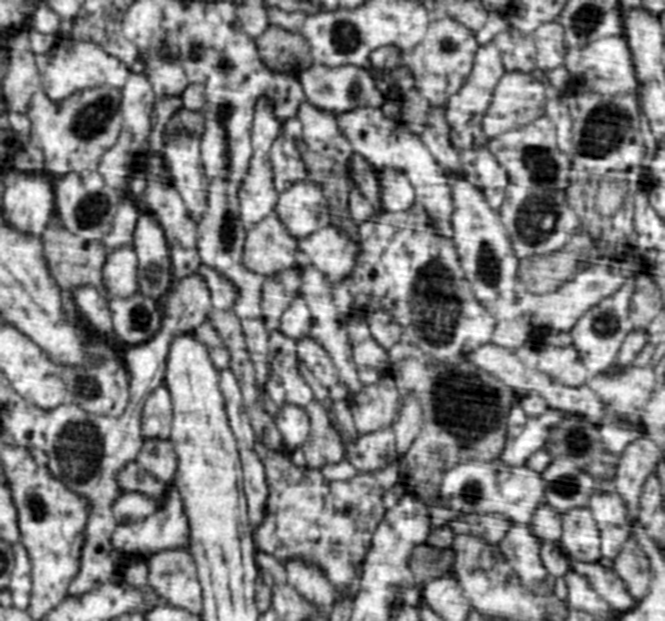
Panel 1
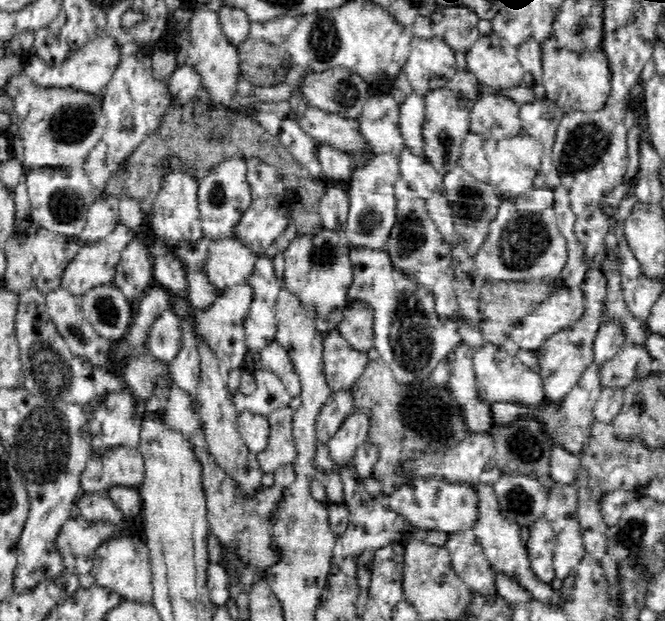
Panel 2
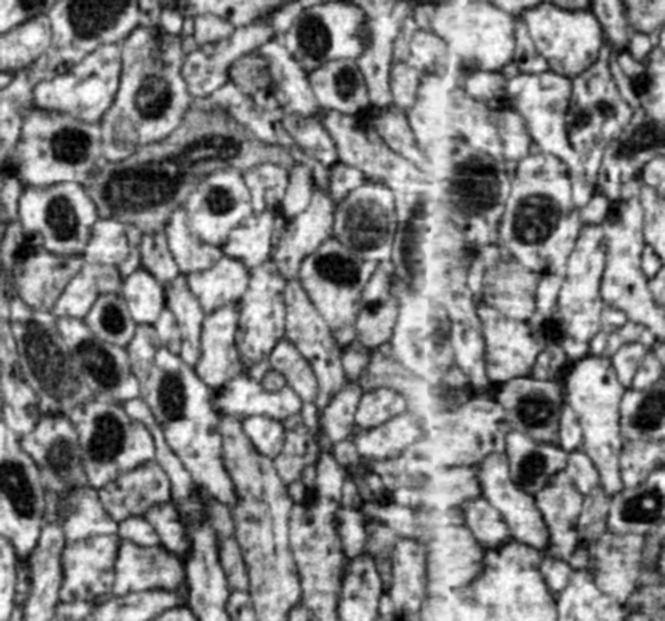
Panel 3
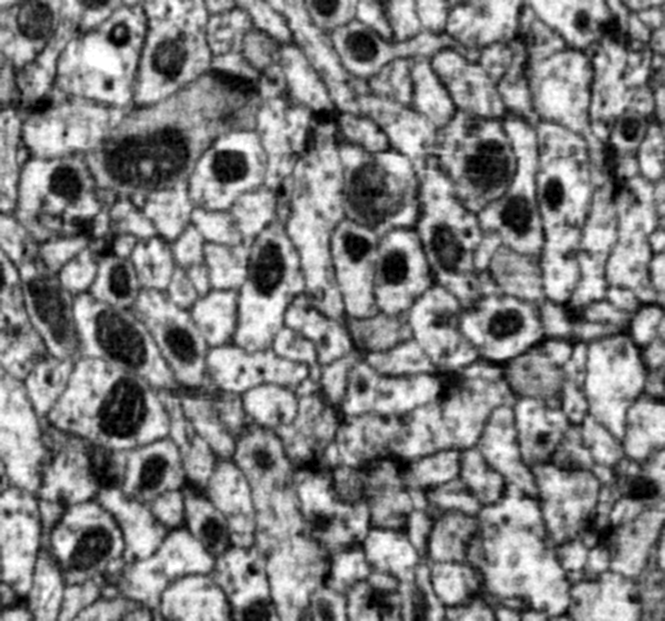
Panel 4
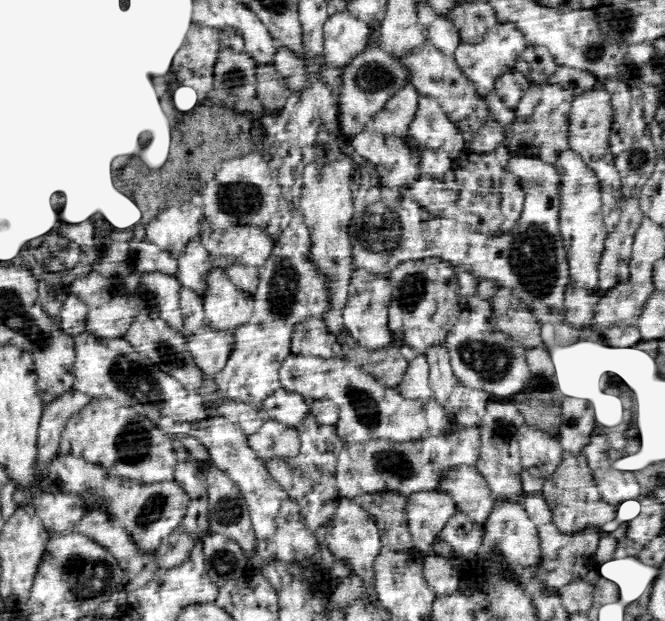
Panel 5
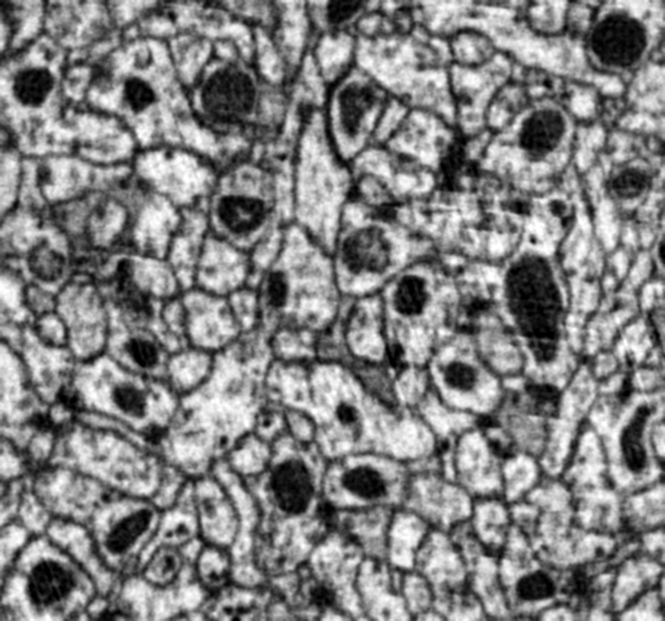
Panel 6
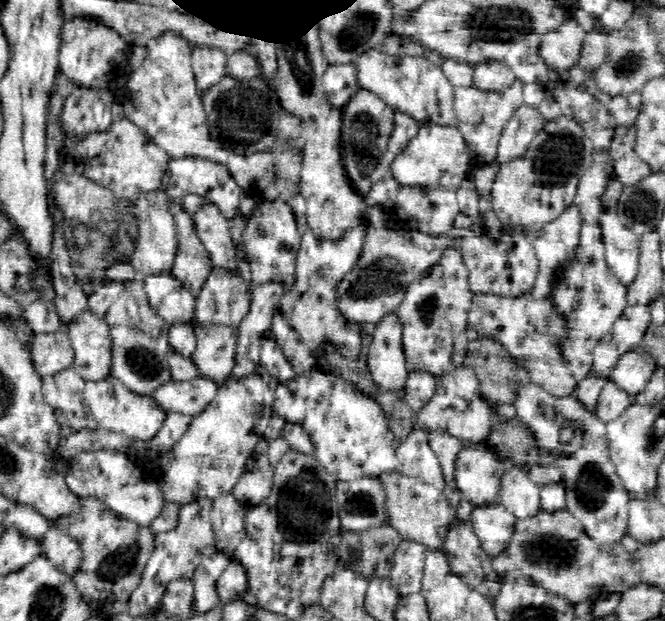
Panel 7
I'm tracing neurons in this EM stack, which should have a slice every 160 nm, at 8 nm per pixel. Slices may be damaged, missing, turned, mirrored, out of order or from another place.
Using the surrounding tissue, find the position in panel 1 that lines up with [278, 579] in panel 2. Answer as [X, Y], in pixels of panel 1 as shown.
[323, 574]

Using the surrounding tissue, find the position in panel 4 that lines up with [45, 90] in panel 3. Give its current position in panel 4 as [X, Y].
[56, 56]

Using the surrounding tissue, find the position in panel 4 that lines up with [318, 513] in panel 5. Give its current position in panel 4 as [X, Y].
[313, 481]

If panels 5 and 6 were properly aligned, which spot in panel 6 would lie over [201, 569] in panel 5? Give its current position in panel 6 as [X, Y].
[184, 581]

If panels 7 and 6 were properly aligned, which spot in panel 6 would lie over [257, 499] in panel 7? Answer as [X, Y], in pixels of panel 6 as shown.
[248, 477]

